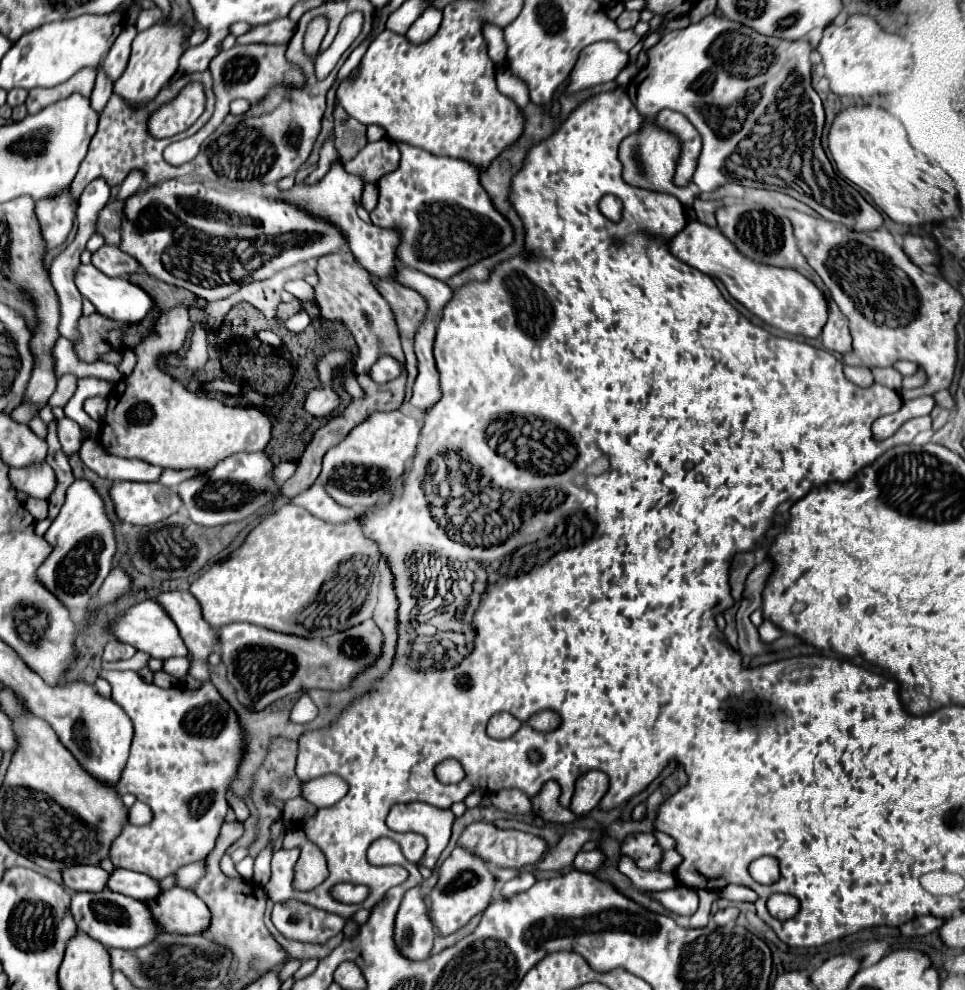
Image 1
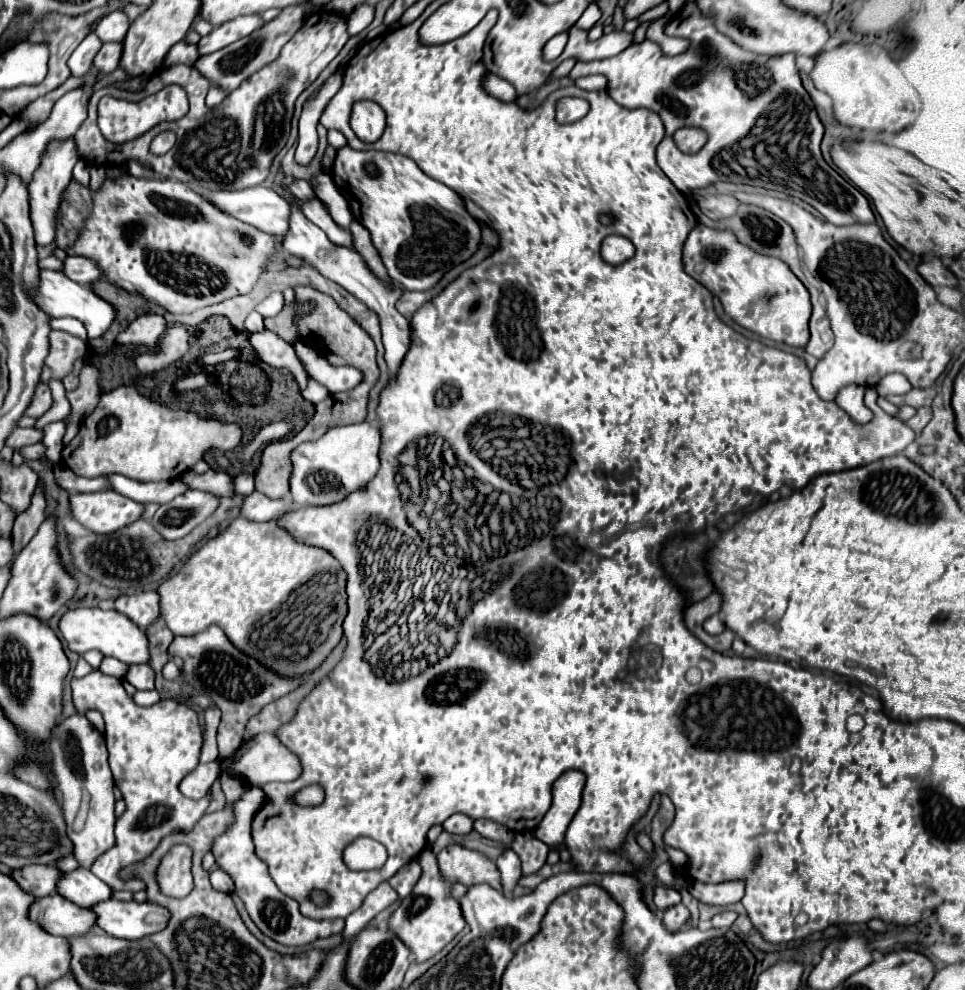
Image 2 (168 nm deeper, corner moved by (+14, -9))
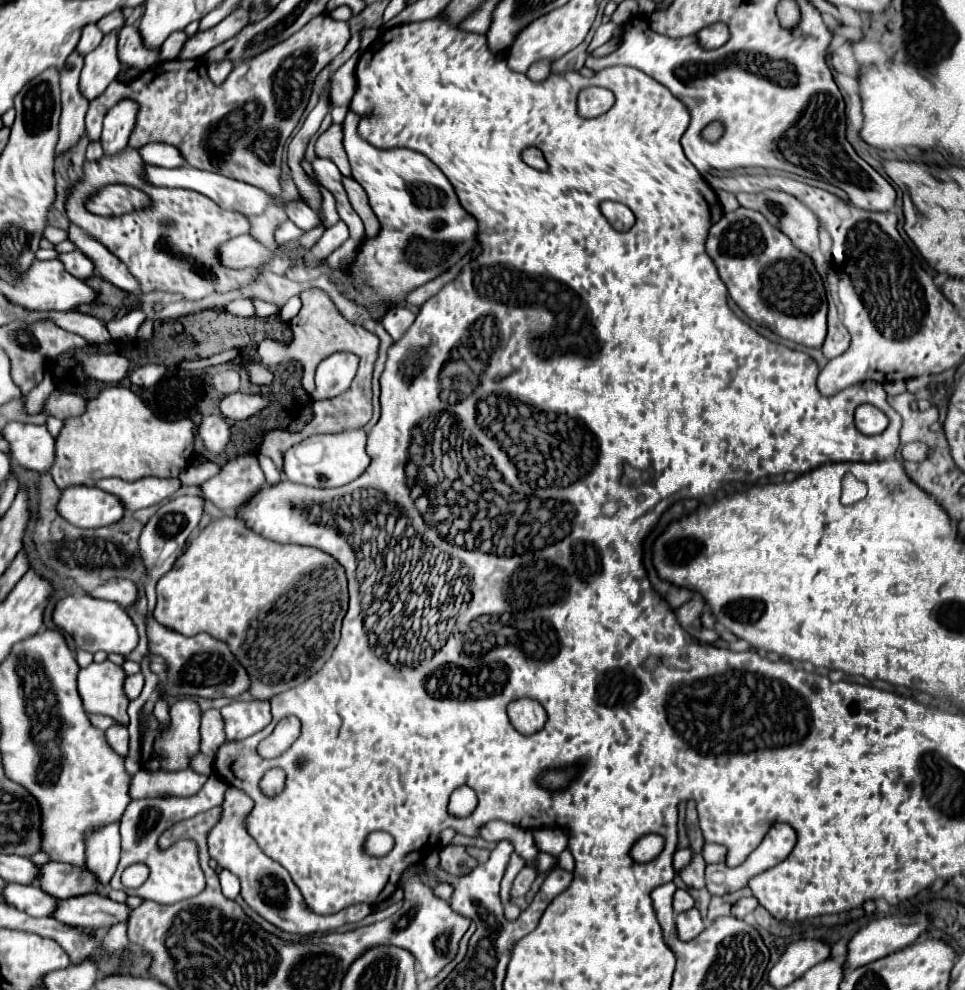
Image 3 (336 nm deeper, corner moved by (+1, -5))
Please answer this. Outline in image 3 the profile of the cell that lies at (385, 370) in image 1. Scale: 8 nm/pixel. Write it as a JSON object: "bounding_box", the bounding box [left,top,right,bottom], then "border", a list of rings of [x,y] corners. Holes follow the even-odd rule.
{"bounding_box":[311,352,359,400],"border":[[[335,352],[321,360],[317,366],[315,376],[315,392],[311,394],[313,400],[327,400],[339,396],[343,390],[351,386],[359,366],[359,358],[349,352]]]}

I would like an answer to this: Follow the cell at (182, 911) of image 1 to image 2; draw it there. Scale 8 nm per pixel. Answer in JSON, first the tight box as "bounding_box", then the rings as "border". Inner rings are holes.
{"bounding_box":[90,900,168,940],"border":[[[104,900],[90,908],[96,914],[96,926],[114,938],[138,940],[160,932],[168,924],[168,910],[150,902]]]}

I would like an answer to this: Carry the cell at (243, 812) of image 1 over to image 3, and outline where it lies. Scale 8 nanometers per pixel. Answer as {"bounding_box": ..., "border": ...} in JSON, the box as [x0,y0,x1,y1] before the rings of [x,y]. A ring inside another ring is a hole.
{"bounding_box":[129,768,209,800],"border":[[[191,768],[181,770],[181,772],[145,772],[145,770],[139,770],[131,780],[129,796],[133,800],[143,798],[143,796],[161,796],[165,792],[171,792],[175,796],[191,796],[203,788],[205,780],[209,780],[209,776],[199,774]]]}

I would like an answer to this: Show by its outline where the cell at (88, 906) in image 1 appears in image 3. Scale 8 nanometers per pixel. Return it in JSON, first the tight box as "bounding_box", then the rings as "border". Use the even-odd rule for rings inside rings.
{"bounding_box":[5,884,55,918],"border":[[[7,884],[5,886],[5,900],[7,904],[15,906],[21,912],[27,912],[29,916],[41,918],[51,916],[55,904],[55,896],[47,896],[39,886],[23,886],[23,884]]]}

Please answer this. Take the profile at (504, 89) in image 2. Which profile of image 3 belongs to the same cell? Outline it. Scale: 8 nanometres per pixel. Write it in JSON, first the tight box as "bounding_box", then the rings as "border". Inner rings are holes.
{"bounding_box":[527,62,551,82],"border":[[[537,62],[537,64],[533,64],[533,66],[527,70],[527,78],[539,82],[539,80],[543,80],[543,78],[549,76],[549,68],[551,68],[549,62]]]}

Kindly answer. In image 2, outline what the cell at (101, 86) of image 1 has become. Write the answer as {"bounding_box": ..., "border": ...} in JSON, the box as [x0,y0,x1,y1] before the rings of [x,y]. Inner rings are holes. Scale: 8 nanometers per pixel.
{"bounding_box":[66,34,102,78],"border":[[[88,34],[88,36],[80,42],[80,46],[72,52],[72,56],[70,56],[68,62],[66,62],[68,68],[70,68],[70,72],[72,72],[72,76],[82,78],[82,76],[88,74],[88,70],[92,68],[92,60],[94,60],[96,52],[100,50],[100,46],[102,46],[102,42],[100,42],[98,36],[94,36],[94,34]]]}

